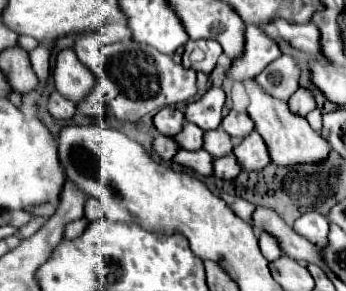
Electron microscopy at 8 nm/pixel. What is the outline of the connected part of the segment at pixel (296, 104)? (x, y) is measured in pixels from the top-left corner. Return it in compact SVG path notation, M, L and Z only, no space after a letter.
M297 89L291 97L289 97L289 109L291 113L299 115L299 117L305 117L313 107L315 107L315 101L313 101L313 95L307 91L307 89Z

